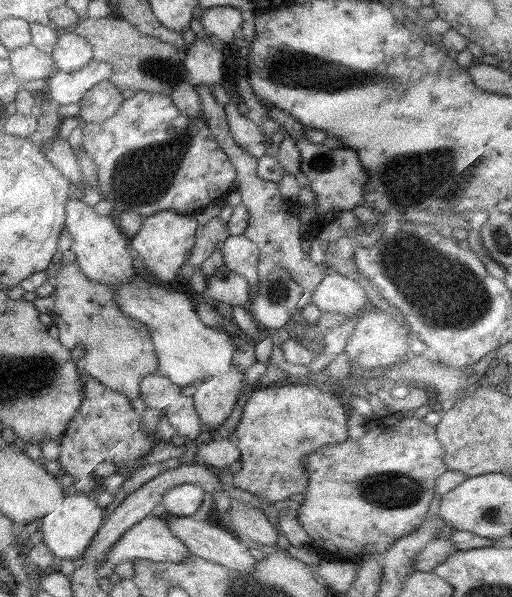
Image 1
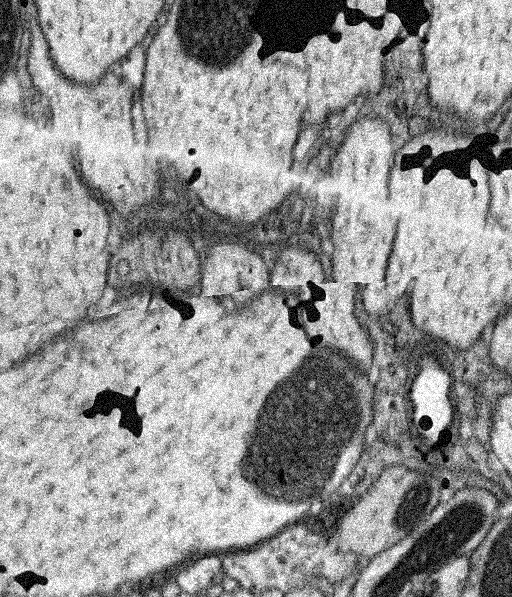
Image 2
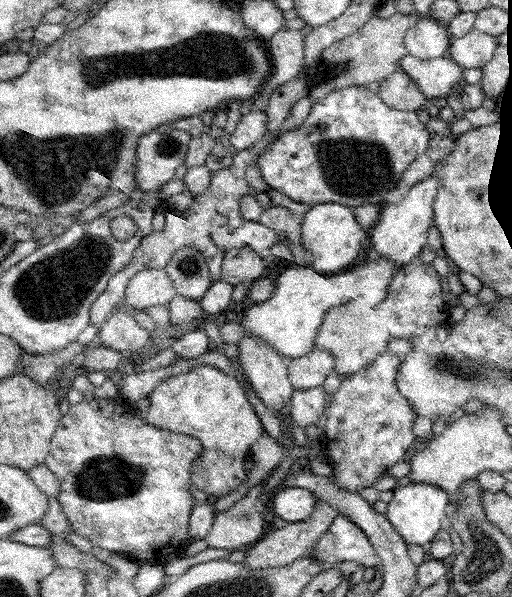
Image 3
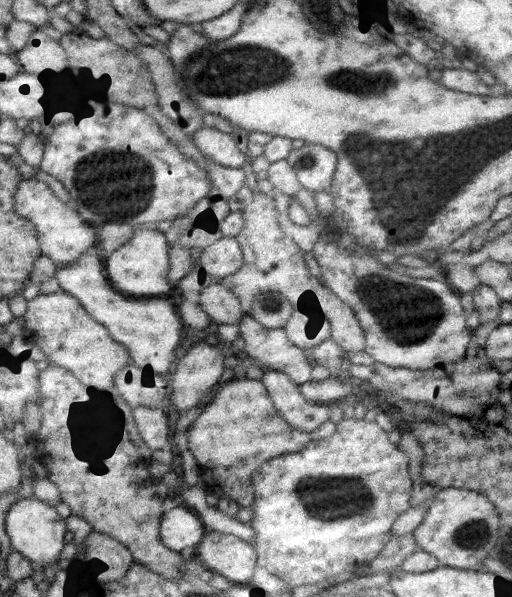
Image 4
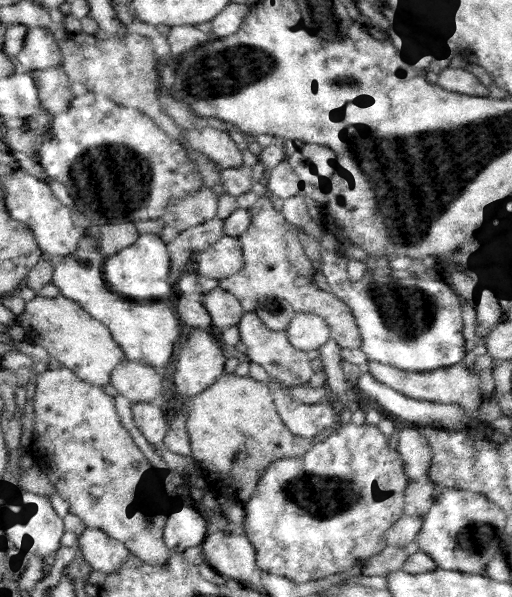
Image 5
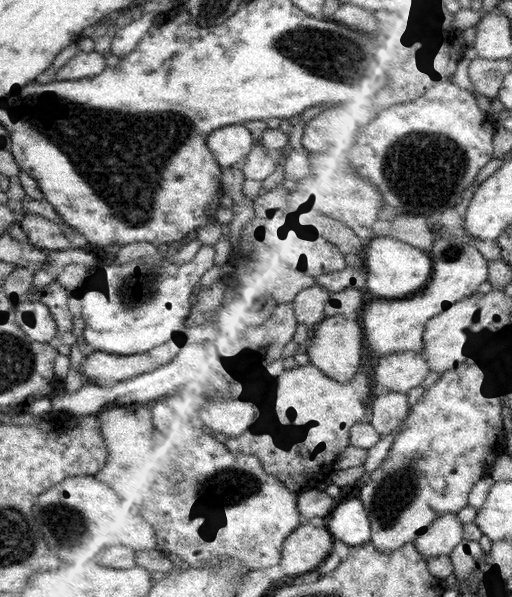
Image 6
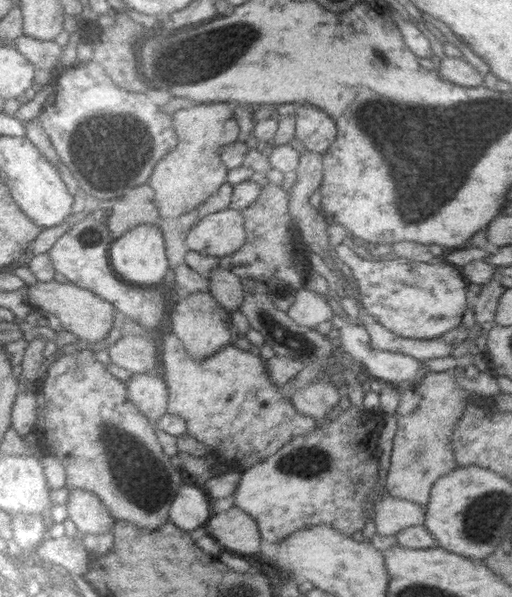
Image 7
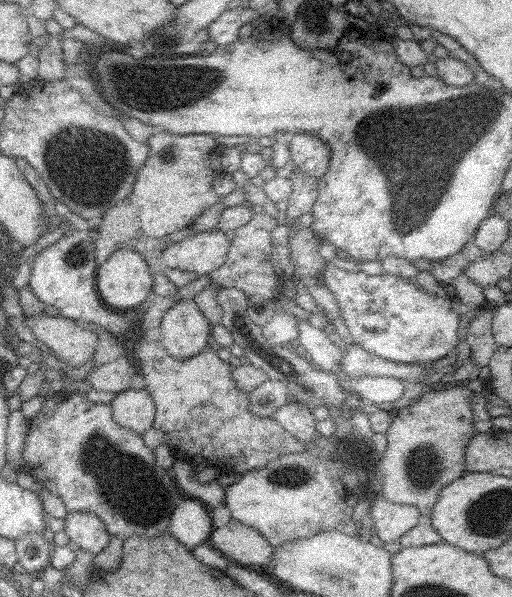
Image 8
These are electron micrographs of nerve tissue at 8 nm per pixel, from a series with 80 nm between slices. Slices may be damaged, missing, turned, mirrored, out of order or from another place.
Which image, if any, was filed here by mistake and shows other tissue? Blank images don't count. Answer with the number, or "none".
2

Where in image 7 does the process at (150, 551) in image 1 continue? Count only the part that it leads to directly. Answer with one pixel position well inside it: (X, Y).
(90, 516)

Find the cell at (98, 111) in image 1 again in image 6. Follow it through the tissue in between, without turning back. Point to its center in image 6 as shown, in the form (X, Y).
(486, 75)

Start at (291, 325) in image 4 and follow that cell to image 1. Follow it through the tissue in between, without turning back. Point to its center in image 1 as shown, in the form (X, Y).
(337, 295)

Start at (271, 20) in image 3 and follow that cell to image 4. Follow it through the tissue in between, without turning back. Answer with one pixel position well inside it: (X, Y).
(228, 25)

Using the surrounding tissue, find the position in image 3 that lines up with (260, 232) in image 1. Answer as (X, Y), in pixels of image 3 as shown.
(230, 218)

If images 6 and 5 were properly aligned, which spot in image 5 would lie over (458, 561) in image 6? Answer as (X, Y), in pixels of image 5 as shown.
(78, 567)

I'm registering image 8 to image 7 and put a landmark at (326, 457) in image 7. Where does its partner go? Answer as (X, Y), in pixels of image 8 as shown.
(319, 472)

